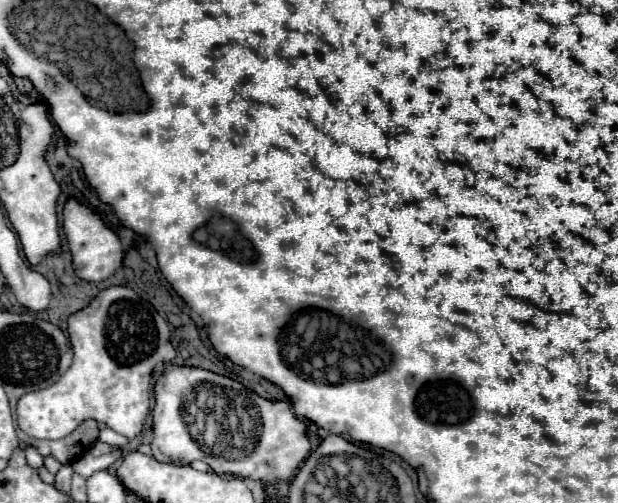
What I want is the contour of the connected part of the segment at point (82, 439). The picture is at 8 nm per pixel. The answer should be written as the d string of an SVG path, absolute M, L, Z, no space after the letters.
M86 419L82 425L76 427L76 431L72 431L68 437L58 439L58 441L40 441L40 439L34 439L34 437L26 435L24 431L20 431L18 427L16 427L16 433L18 433L18 437L24 443L36 447L36 451L42 457L50 455L50 457L58 459L60 463L72 463L84 451L88 451L90 445L98 439L98 423L94 419Z

